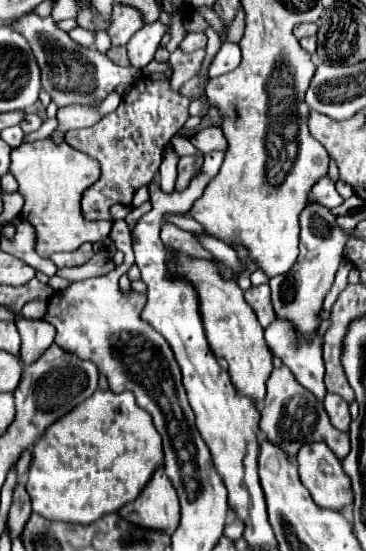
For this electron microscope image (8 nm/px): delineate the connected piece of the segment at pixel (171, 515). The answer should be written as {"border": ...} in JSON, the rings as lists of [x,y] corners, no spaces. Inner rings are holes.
{"border":[[[164,469],[154,471],[144,491],[132,503],[124,505],[120,515],[128,517],[128,521],[136,525],[166,531],[168,535],[176,531],[180,523],[180,505],[176,489],[172,487]]]}

